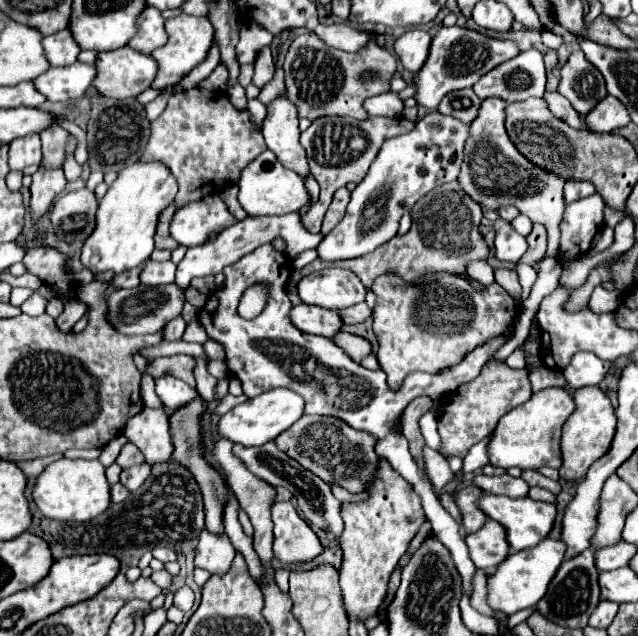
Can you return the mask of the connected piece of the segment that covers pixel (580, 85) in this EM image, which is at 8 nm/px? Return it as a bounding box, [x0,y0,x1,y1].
[557,50,607,118]

